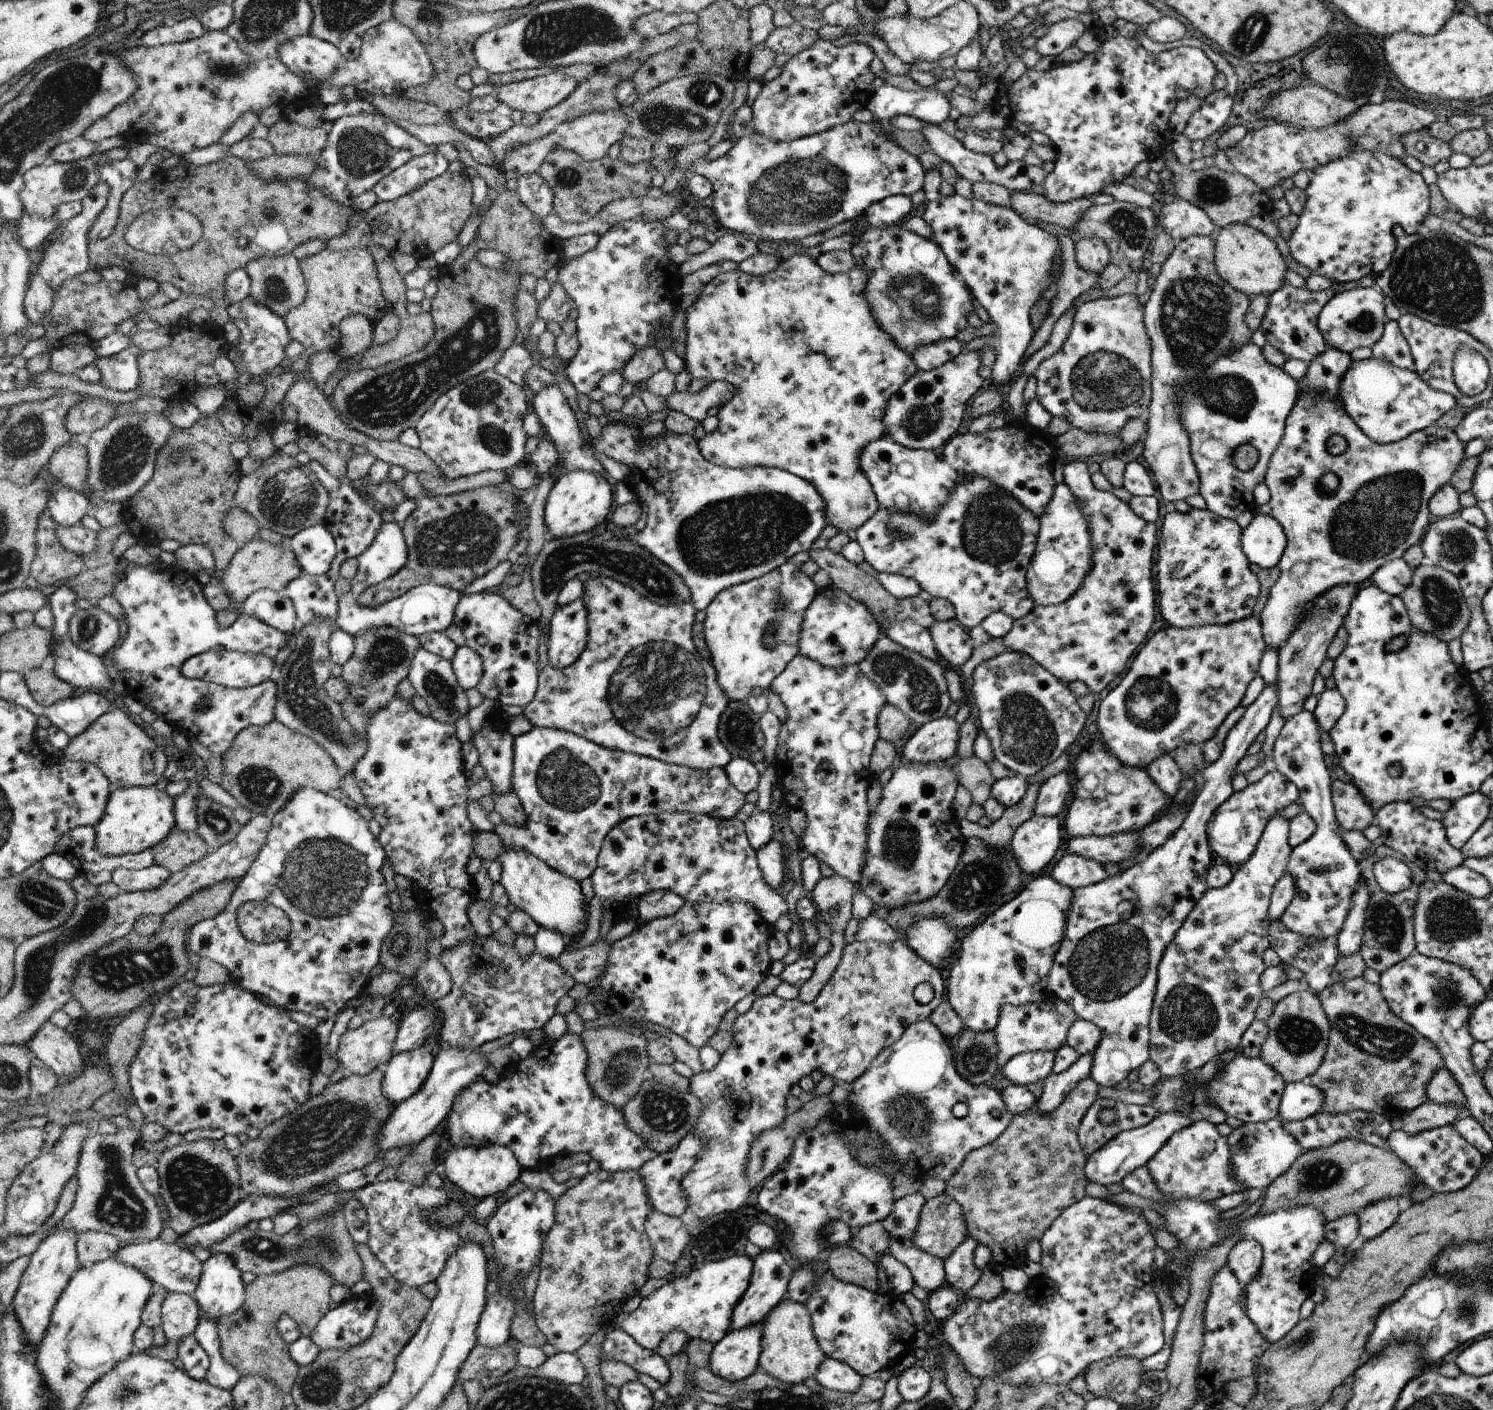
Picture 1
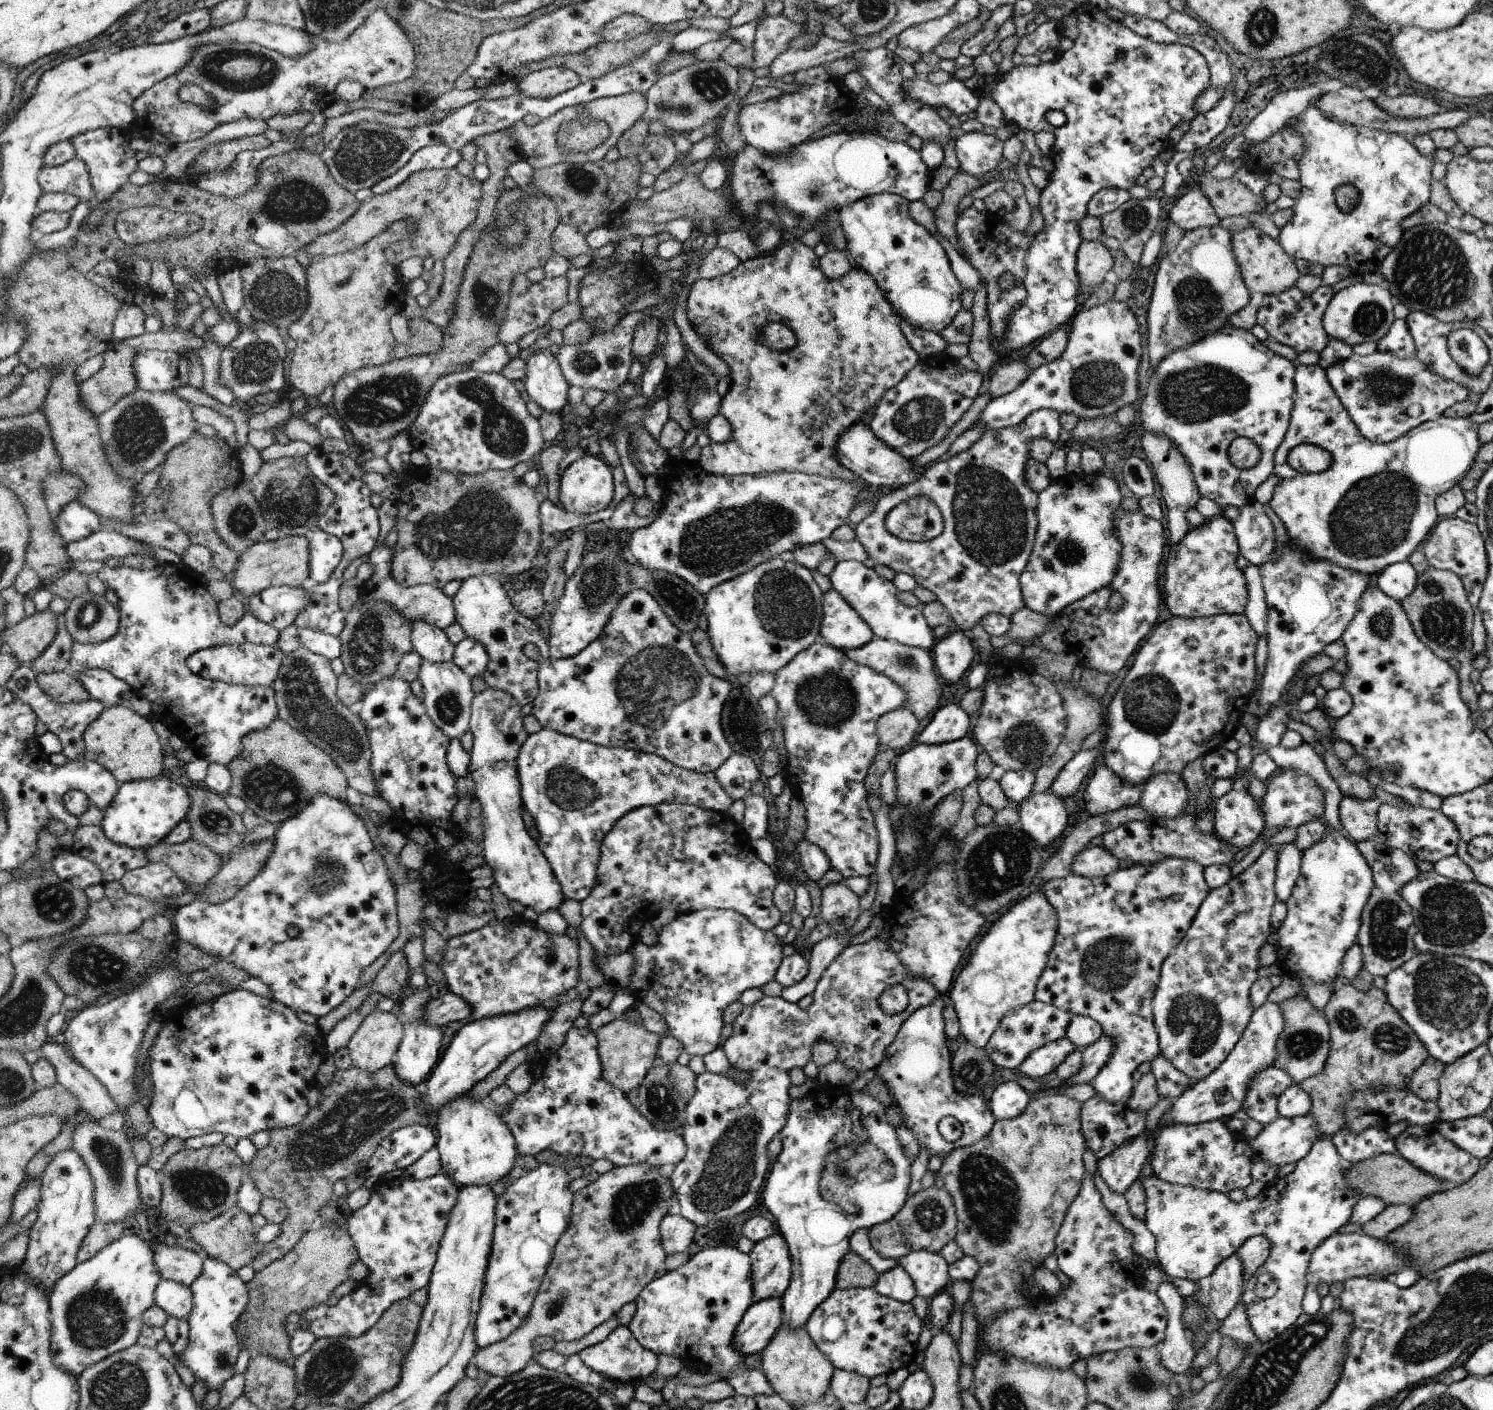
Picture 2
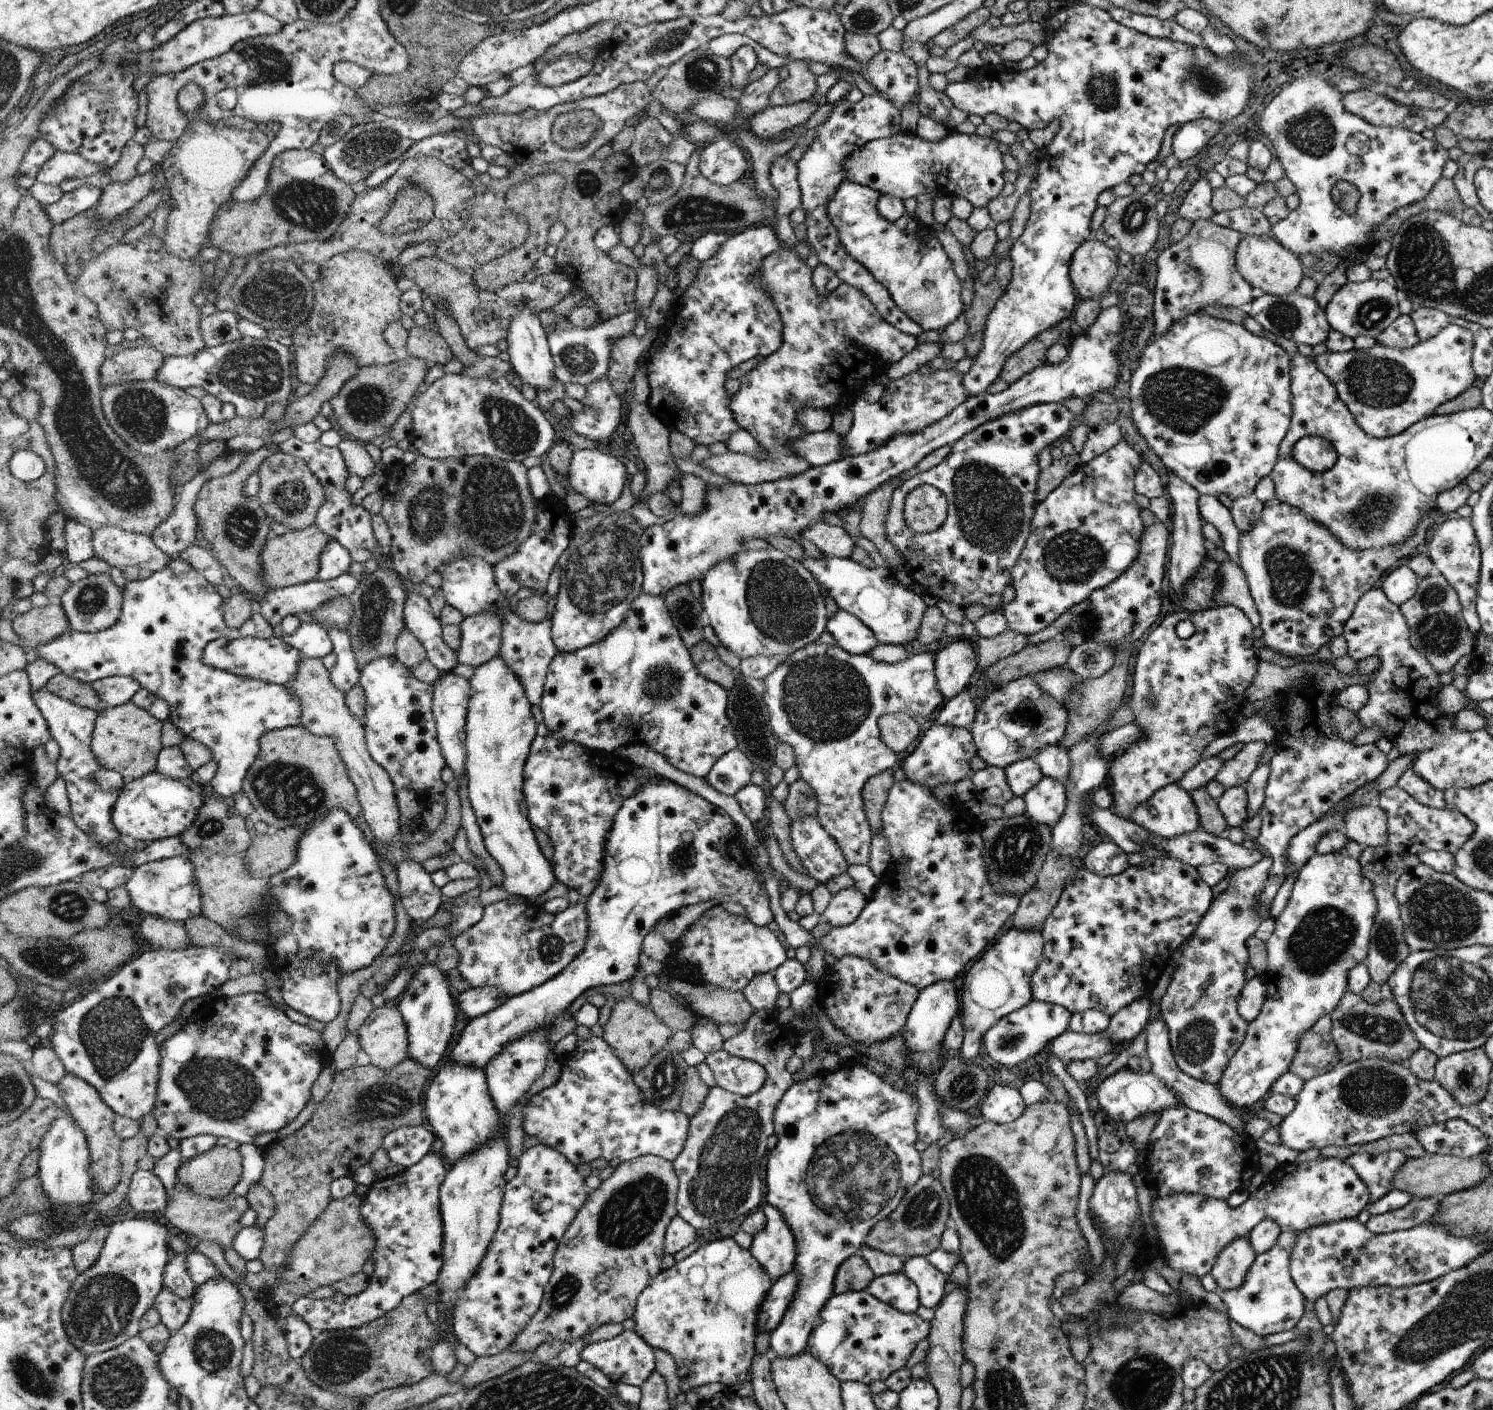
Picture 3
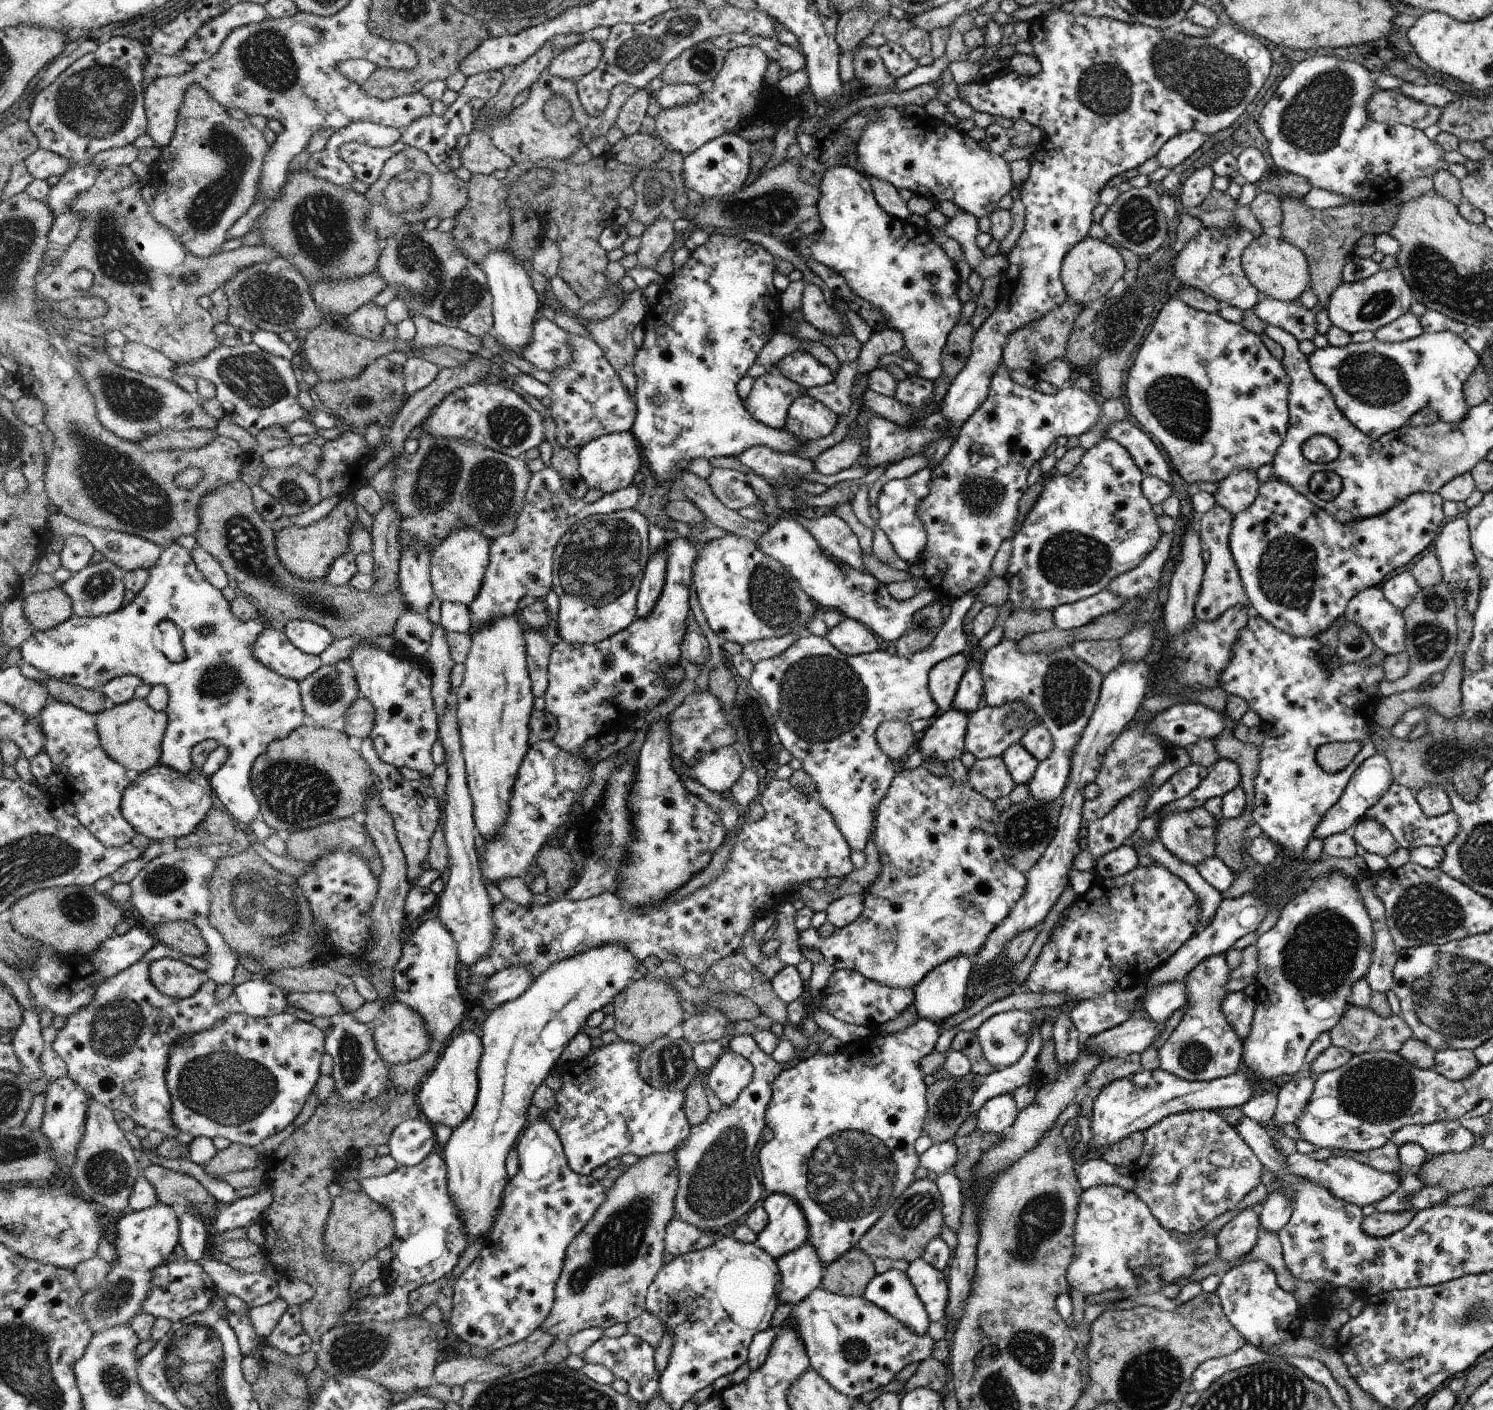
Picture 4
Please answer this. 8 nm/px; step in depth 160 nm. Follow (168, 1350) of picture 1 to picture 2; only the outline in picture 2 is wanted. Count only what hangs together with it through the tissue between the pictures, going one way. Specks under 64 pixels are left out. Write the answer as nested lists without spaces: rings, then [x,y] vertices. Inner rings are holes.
[[[162,1279],[155,1292],[155,1306],[160,1306],[165,1314],[171,1318],[187,1319],[194,1305],[191,1286],[174,1282],[174,1280]]]

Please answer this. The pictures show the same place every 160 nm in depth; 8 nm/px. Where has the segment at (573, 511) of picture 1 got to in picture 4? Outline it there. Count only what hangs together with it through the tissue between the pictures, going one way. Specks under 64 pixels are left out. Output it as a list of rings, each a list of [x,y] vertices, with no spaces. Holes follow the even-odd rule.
[[[629,431],[602,435],[586,446],[576,449],[579,473],[589,488],[598,488],[610,494],[632,485],[634,474],[639,471],[640,456],[636,452],[634,436]]]

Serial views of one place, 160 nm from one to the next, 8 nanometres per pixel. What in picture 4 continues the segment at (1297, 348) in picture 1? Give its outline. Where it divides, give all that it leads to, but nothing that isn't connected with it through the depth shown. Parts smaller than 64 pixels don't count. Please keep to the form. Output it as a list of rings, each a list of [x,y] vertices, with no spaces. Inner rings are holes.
[[[1266,297],[1256,303],[1253,311],[1266,325],[1283,328],[1299,341],[1312,341],[1318,334],[1316,312],[1306,308],[1299,298],[1279,301]]]

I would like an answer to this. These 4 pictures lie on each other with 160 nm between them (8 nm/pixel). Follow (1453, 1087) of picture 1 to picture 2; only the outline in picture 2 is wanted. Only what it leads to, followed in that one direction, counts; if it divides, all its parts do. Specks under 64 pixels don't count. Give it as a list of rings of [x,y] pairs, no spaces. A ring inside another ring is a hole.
[[[1428,1056],[1424,1064],[1412,1074],[1412,1078],[1407,1085],[1407,1090],[1413,1096],[1418,1096],[1420,1100],[1436,1100],[1439,1098],[1439,1080],[1444,1072],[1444,1064]]]

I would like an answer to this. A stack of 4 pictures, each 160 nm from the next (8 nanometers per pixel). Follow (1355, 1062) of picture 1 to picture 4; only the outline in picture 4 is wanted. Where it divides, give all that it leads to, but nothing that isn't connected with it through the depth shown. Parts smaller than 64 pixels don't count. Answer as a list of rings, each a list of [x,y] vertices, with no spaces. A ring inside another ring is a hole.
[[[1351,1003],[1329,1033],[1332,1045],[1348,1049],[1353,1055],[1376,1051],[1398,1053],[1408,1039],[1414,1038],[1411,1028],[1400,1014],[1383,1017],[1369,1007],[1359,1007]]]

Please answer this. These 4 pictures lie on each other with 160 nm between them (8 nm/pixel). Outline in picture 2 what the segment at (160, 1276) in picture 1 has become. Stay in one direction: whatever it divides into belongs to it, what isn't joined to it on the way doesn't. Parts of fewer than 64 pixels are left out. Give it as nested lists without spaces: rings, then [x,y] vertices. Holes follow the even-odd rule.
[[[156,1243],[156,1268],[160,1276],[165,1280],[174,1280],[180,1284],[191,1286],[202,1273],[203,1261],[196,1252],[180,1248],[180,1246],[168,1246],[168,1244]]]

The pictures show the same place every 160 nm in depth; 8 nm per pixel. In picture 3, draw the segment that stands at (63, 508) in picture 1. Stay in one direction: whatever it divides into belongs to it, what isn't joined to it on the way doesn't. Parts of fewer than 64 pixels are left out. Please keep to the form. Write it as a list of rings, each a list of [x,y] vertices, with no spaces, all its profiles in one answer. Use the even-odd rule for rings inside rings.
[[[70,519],[67,523],[65,536],[67,540],[64,553],[66,561],[80,564],[80,562],[86,562],[86,560],[96,557],[95,530],[91,526],[76,519]]]

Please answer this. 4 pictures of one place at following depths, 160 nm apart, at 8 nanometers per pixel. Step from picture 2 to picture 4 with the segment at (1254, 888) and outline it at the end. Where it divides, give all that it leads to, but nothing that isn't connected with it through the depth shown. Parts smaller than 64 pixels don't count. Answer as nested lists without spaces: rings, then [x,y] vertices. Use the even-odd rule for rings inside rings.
[[[1226,953],[1217,954],[1206,958],[1197,964],[1185,978],[1185,993],[1187,1001],[1185,1002],[1184,1014],[1166,1043],[1158,1049],[1159,1068],[1170,1071],[1173,1075],[1187,1080],[1210,1080],[1230,1076],[1242,1068],[1241,1054],[1243,1053],[1243,1042],[1238,1033],[1232,1028],[1232,1025],[1225,1019],[1221,1006],[1230,994],[1226,984],[1230,978],[1230,966],[1225,957]]]

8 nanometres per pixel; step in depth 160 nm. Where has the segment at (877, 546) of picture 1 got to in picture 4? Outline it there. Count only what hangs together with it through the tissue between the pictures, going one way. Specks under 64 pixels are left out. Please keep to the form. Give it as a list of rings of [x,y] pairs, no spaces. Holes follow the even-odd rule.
[[[1004,364],[996,369],[986,402],[959,428],[958,436],[951,444],[946,458],[935,466],[931,494],[922,498],[926,508],[920,506],[918,510],[927,532],[927,546],[921,560],[924,568],[922,577],[939,596],[946,596],[946,600],[956,600],[967,595],[981,585],[987,585],[990,578],[994,577],[992,560],[1000,544],[1013,538],[1012,534],[1019,531],[1019,500],[1028,490],[1026,478],[1030,468],[1045,457],[1046,450],[1058,437],[1079,437],[1100,418],[1101,406],[1097,404],[1097,398],[1092,393],[1067,385],[1057,394],[1044,394],[1034,388],[1014,383],[1009,374],[1010,371]]]

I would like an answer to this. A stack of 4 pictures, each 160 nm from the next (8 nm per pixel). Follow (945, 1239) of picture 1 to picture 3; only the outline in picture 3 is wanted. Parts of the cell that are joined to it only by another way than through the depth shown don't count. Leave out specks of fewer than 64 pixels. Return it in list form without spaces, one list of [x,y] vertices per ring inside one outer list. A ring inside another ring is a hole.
[[[931,1174],[924,1175],[914,1187],[906,1191],[895,1210],[875,1224],[864,1243],[903,1260],[916,1255],[927,1257],[941,1246],[943,1232],[950,1222],[950,1208],[950,1197],[942,1181]]]

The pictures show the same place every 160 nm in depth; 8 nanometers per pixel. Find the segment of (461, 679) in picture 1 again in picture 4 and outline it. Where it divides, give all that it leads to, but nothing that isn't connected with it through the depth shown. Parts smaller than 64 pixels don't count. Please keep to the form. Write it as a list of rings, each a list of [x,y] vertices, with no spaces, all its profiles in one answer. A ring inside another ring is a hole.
[[[552,466],[544,467],[539,473],[531,473],[526,503],[520,511],[515,531],[490,542],[490,566],[487,568],[486,578],[480,594],[468,606],[470,632],[502,617],[516,615],[518,602],[525,594],[544,599],[553,586],[555,548],[576,521],[584,520],[590,515],[633,509],[641,494],[642,491],[632,484],[619,491],[604,494],[594,503],[586,504],[582,499],[576,499],[565,491],[560,472]]]

